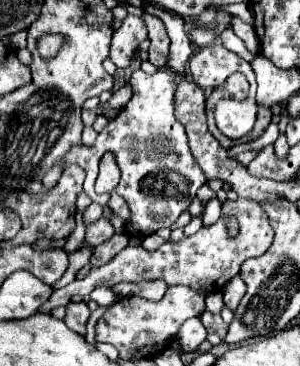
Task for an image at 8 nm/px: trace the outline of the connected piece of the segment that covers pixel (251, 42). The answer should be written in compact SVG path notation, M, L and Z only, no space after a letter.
M233 18L233 32L245 42L245 46L249 50L253 50L253 54L257 54L257 48L259 48L259 40L257 40L257 34L255 34L255 28L249 26L249 24L243 24L239 18Z

